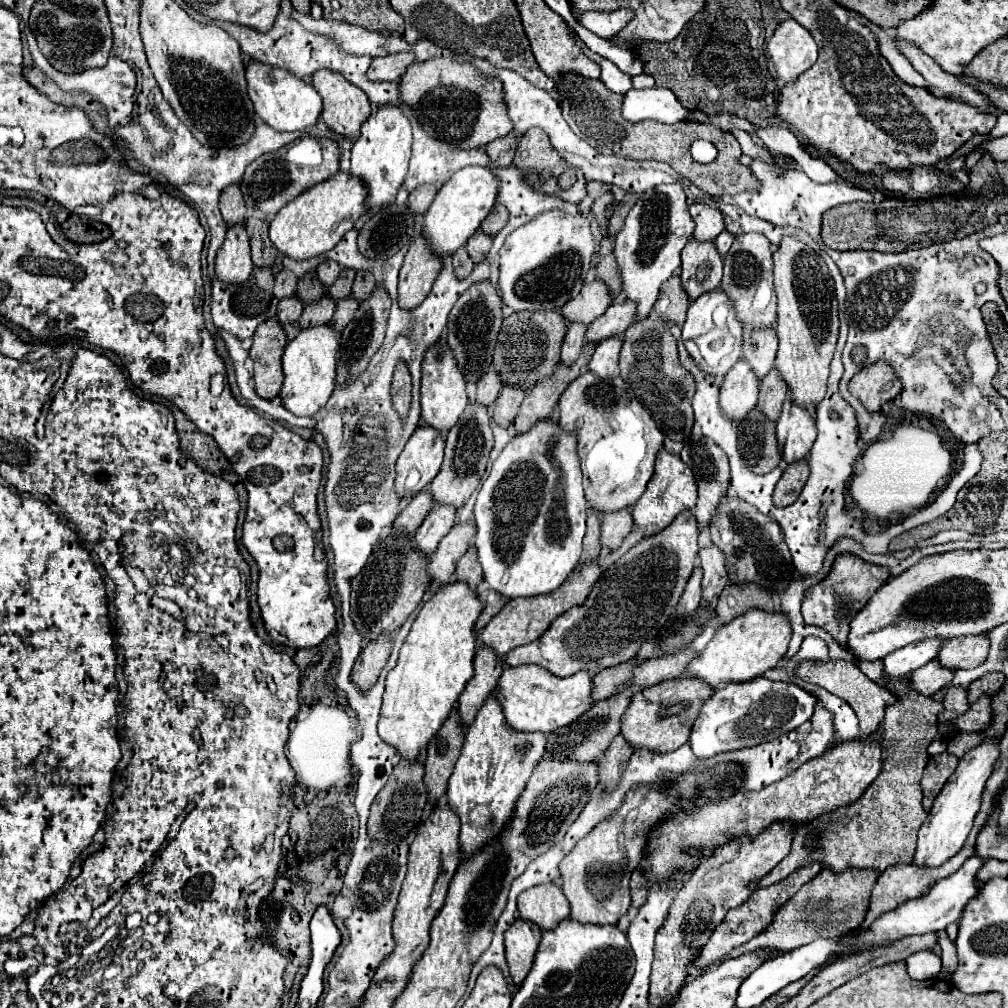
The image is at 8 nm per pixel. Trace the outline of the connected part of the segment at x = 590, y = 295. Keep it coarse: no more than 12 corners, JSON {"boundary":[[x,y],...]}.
{"boundary":[[600,280],[584,284],[562,308],[568,322],[588,326],[602,316],[612,294]]}

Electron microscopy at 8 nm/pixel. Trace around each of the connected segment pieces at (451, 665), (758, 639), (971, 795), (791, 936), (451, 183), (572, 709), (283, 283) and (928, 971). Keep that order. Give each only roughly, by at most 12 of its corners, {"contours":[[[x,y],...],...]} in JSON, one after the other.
{"contours":[[[474,588],[420,610],[388,672],[378,734],[426,750],[474,674]],[[750,608],[688,666],[712,688],[746,682],[786,654],[784,612]],[[988,738],[958,760],[918,832],[914,864],[960,852],[1000,756]],[[830,868],[728,956],[790,952],[858,928],[880,872]],[[468,166],[440,188],[424,228],[454,254],[496,202],[492,168]],[[502,672],[496,696],[520,732],[554,732],[592,706],[592,678]],[[282,268],[276,274],[274,296],[288,298],[296,292],[296,276]],[[916,952],[906,958],[912,980],[936,978],[940,956]]]}

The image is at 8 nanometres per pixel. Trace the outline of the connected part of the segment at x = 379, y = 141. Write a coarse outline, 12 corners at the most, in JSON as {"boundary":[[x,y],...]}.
{"boundary":[[384,104],[362,124],[350,174],[368,210],[394,202],[408,172],[412,126]]}

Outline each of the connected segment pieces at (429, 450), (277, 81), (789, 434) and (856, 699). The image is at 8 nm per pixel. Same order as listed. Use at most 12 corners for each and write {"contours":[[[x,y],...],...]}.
{"contours":[[[420,424],[396,462],[396,492],[418,494],[444,458],[446,436]],[[246,66],[258,118],[280,132],[306,130],[320,94],[284,68]],[[786,400],[776,422],[780,454],[804,460],[816,440],[816,420]],[[846,660],[802,662],[796,676],[846,700],[864,736],[896,696]]]}

